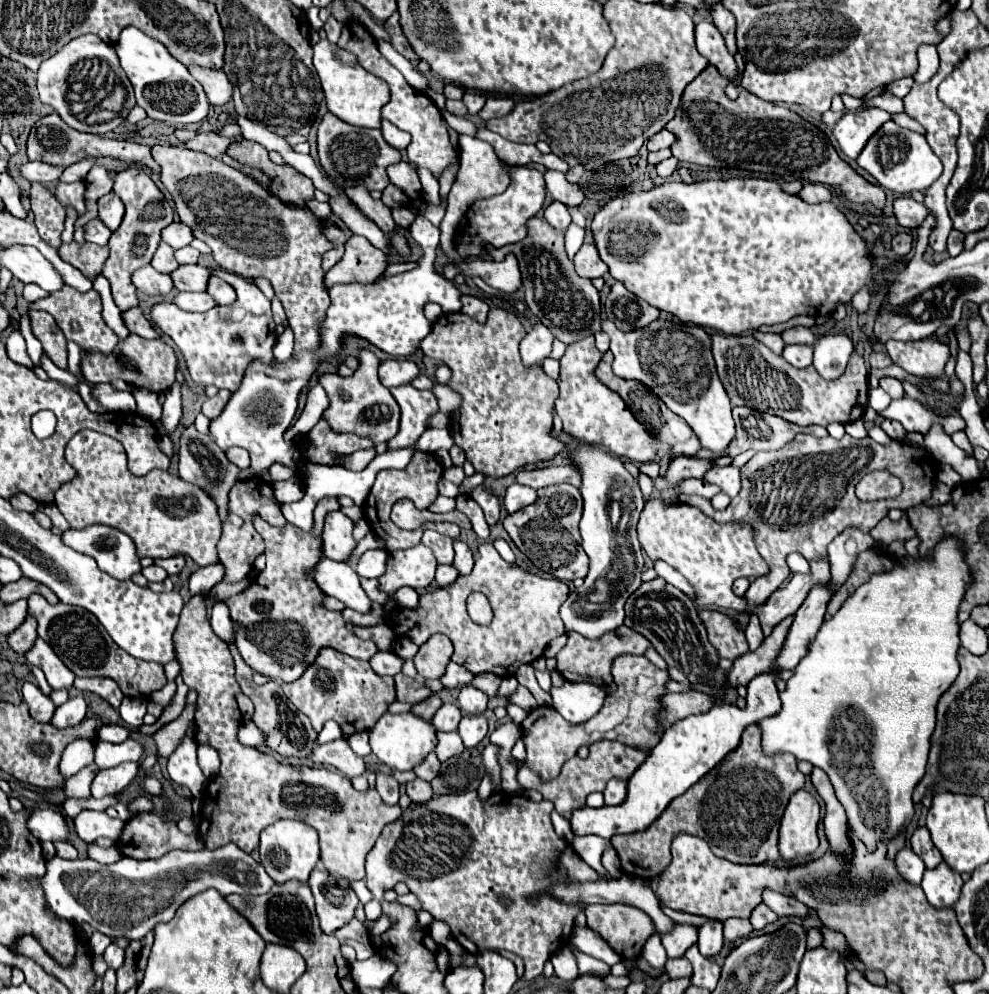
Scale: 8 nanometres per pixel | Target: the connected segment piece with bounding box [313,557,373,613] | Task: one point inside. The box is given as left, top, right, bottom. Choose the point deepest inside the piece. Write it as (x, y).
(335, 578)

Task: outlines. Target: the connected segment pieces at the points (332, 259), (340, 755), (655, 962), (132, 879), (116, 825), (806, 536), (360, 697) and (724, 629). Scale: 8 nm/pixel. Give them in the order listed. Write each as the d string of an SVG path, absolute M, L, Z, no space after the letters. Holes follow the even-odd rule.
M329 239L329 241L333 243L333 249L323 255L323 271L329 271L341 259L341 255L343 255L345 241L337 241L337 239Z
M337 739L337 741L325 743L325 745L317 745L317 747L313 749L311 759L313 759L315 763L331 765L331 767L339 769L339 771L341 771L343 775L347 775L349 779L359 777L359 775L363 775L363 771L365 771L365 761L351 751L351 747L347 745L345 739Z
M653 933L647 939L647 943L645 943L643 951L641 951L641 959L645 959L653 969L663 969L663 965L667 961L667 955L661 953L661 937L659 937L659 933Z
M227 843L217 851L169 851L159 859L121 859L113 865L101 865L93 859L67 861L53 857L47 861L47 873L37 879L47 905L71 923L89 923L95 931L115 937L143 939L157 923L175 917L181 903L205 889L217 889L223 897L237 893L243 897L265 895L275 881L251 855L237 845ZM167 875L167 889L165 889Z
M81 811L75 819L73 819L75 831L77 835L85 841L85 843L95 843L95 839L99 837L109 837L113 843L119 841L125 821L121 819L113 819L107 813L97 813L97 811Z
M801 433L793 439L793 443L789 443L789 447L783 447L781 451L759 451L741 467L743 487L725 511L715 511L707 499L701 499L697 495L679 495L679 497L681 497L681 501L685 501L693 507L699 507L703 513L713 517L717 523L723 523L723 525L725 523L747 523L753 529L757 551L767 561L769 573L751 581L751 585L745 593L745 599L749 601L749 605L759 605L759 603L765 603L765 599L787 579L789 567L785 563L785 557L789 553L797 551L801 555L813 555L813 559L825 559L827 545L845 529L855 527L863 533L871 533L871 529L883 517L887 517L889 509L895 507L895 509L905 511L909 507L925 503L931 497L931 483L933 483L933 479L937 475L937 467L939 467L939 463L929 463L929 461L935 461L935 459L925 449L909 447L907 443L901 443L901 441L891 441L891 445L883 447L869 437L859 441L859 439L853 439L851 435L845 435L843 439L837 441L833 437L815 439L811 435ZM871 471L889 471L891 475L899 477L905 487L903 493L897 499L875 501L875 503L865 503L865 501L857 499L855 485L861 477L865 477Z
M321 647L317 659L305 669L305 673L293 683L283 683L281 689L285 691L287 699L311 719L311 725L317 733L327 719L335 719L341 725L345 737L371 729L387 711L389 703L395 701L393 677L379 677L371 669L369 661L353 659L331 647Z
M707 609L701 611L699 617L705 623L709 641L717 649L719 659L733 661L735 657L749 651L745 631L741 629L741 625L733 617L719 613L719 611L707 611Z

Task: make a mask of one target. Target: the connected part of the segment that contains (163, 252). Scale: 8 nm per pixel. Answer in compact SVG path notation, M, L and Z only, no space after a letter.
M159 243L155 255L153 255L153 261L151 261L153 269L157 269L159 273L171 273L175 271L175 267L179 265L175 259L173 259L173 249L167 245L167 243Z

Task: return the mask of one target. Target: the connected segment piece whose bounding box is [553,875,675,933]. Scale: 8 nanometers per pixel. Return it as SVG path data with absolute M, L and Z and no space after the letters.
M623 875L619 879L597 881L597 883L577 883L577 887L565 887L565 883L557 883L557 887L553 887L553 893L557 893L557 897L565 899L567 903L581 903L581 911L577 915L577 919L575 919L575 924L579 926L586 925L585 905L591 905L591 903L623 903L623 905L633 905L633 907L641 909L643 913L647 913L651 917L651 921L655 923L655 929L659 933L669 933L675 927L675 921L669 919L663 913L663 909L659 905L659 899L651 891L651 887L645 885L645 881L641 881L641 879L633 877L633 875Z

